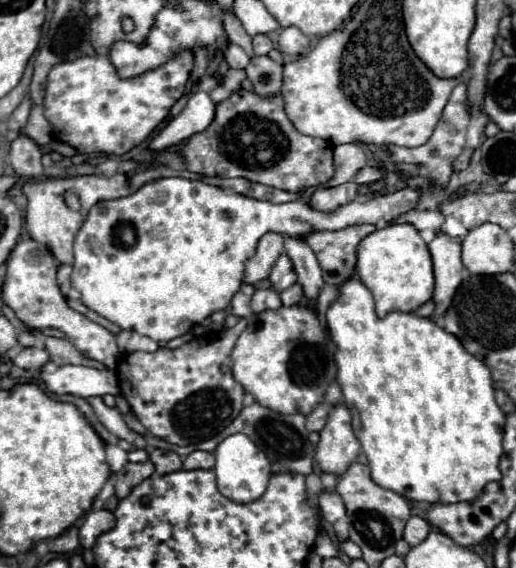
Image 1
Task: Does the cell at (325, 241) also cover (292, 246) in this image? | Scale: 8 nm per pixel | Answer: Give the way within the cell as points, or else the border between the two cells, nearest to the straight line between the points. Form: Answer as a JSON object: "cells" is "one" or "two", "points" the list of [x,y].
{"cells":"two","points":[[305,238],[306,242],[312,247],[313,253],[316,255],[317,261],[320,263],[320,268],[322,269],[323,279],[325,283]]}

